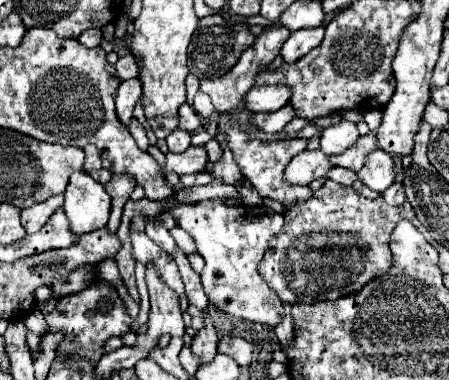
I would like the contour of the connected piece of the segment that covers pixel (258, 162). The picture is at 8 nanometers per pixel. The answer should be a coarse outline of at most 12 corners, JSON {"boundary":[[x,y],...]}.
{"boundary":[[219,114],[243,178],[263,198],[293,208],[313,196],[283,180],[307,138],[263,142],[239,114]]}

